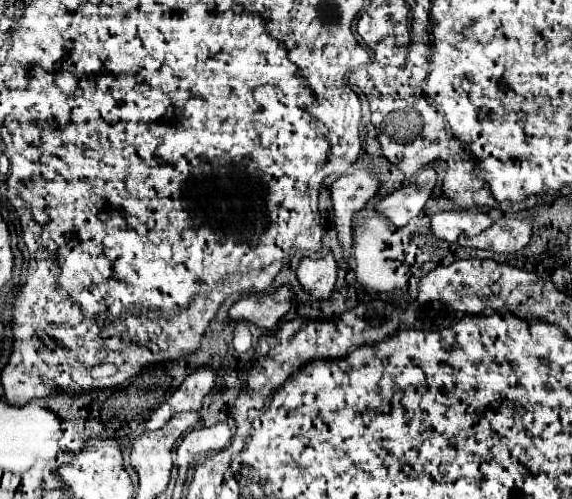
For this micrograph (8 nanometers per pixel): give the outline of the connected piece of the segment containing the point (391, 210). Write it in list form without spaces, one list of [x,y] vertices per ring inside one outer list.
[[[433,166],[423,168],[423,172],[419,172],[419,176],[415,176],[415,180],[409,186],[395,190],[383,200],[379,200],[375,210],[401,228],[423,210],[425,200],[431,198],[435,182],[437,182],[435,168]]]

